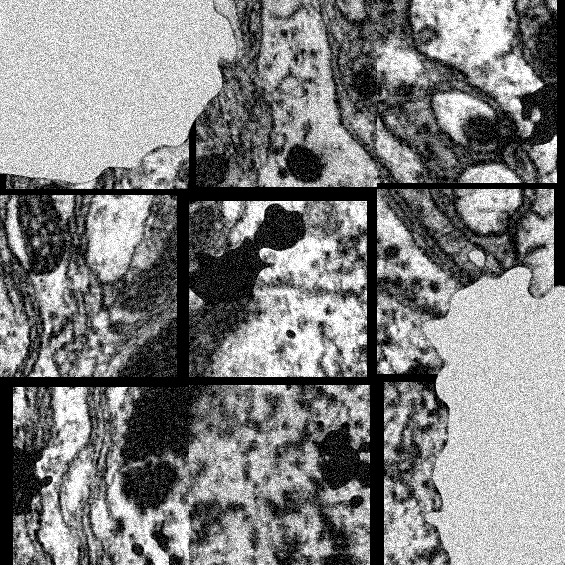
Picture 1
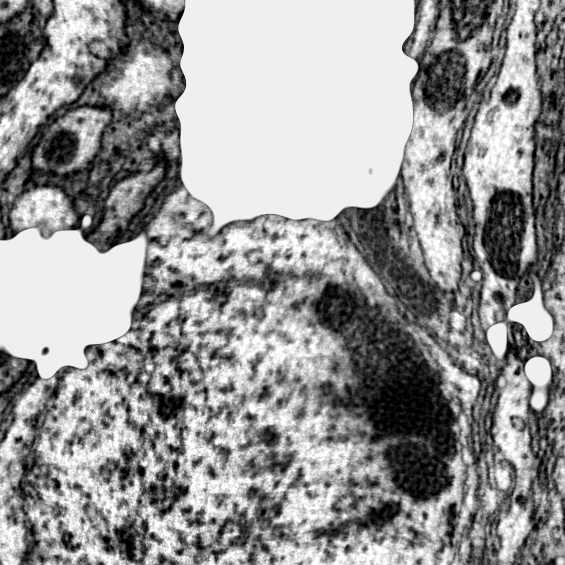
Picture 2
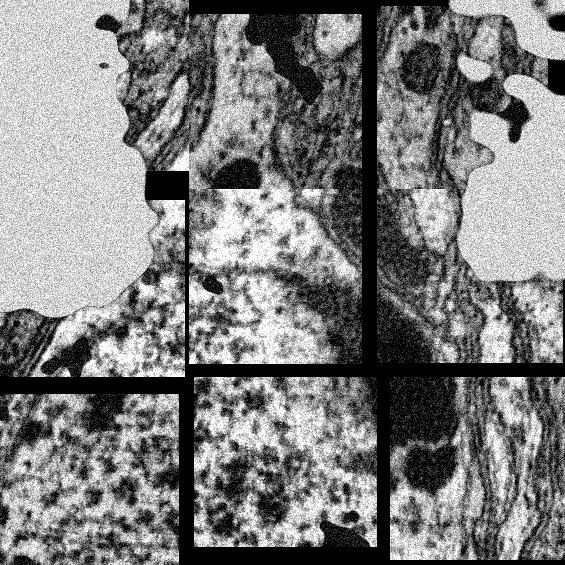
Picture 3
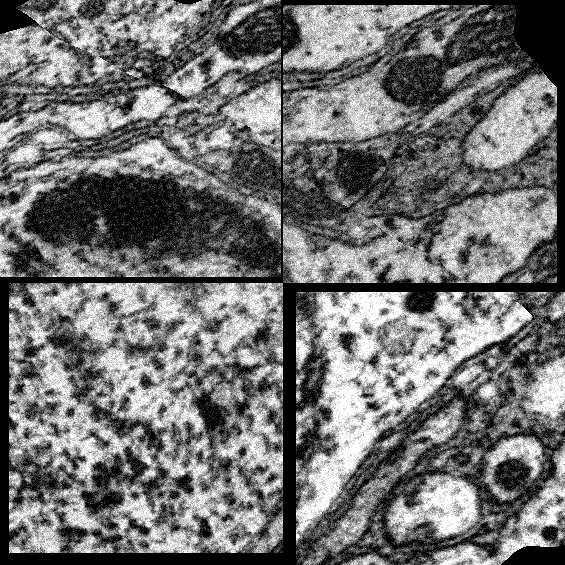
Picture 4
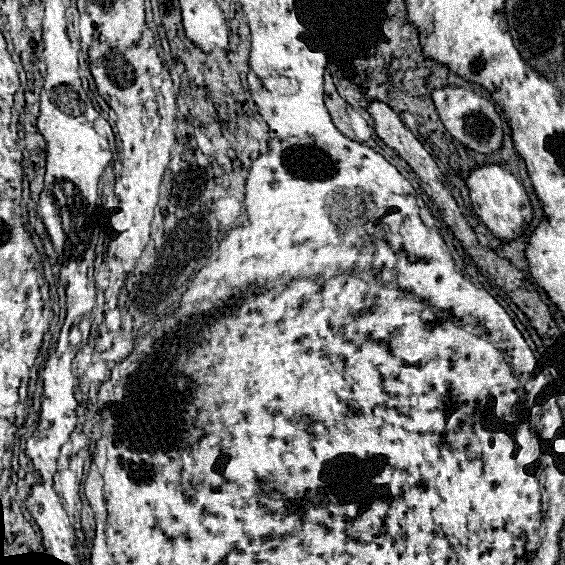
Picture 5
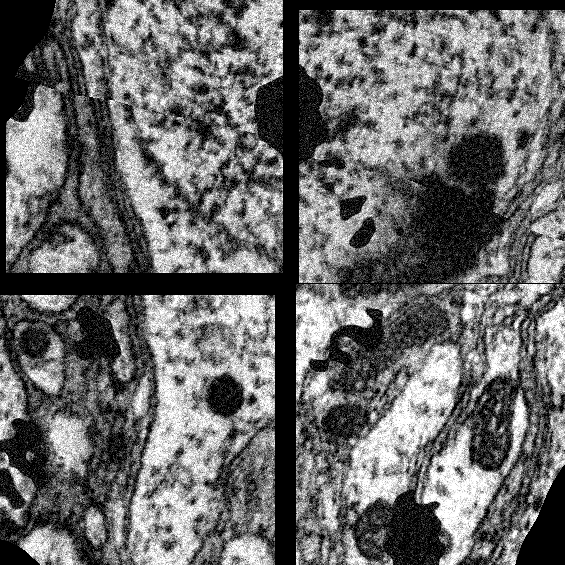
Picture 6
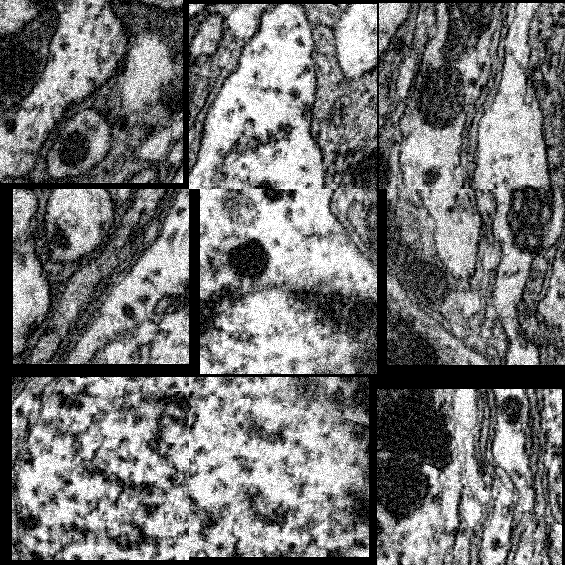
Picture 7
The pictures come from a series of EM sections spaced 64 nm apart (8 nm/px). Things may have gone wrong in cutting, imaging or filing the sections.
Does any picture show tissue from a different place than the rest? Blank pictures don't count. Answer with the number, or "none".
none

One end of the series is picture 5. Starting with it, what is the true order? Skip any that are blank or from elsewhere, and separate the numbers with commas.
5, 3, 1, 6, 2, 4, 7

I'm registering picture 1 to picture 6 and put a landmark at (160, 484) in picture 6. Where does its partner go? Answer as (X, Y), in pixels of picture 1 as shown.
(313, 77)

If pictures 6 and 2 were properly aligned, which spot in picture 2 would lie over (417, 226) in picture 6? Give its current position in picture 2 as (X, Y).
(371, 381)

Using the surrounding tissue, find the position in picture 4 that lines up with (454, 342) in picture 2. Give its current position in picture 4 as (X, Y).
(202, 150)

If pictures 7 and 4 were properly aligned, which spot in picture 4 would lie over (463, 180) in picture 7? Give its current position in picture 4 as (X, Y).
(322, 85)

